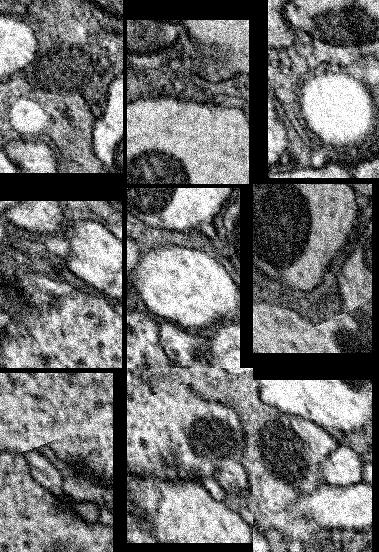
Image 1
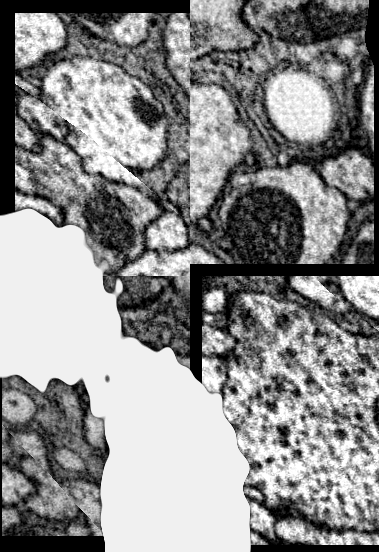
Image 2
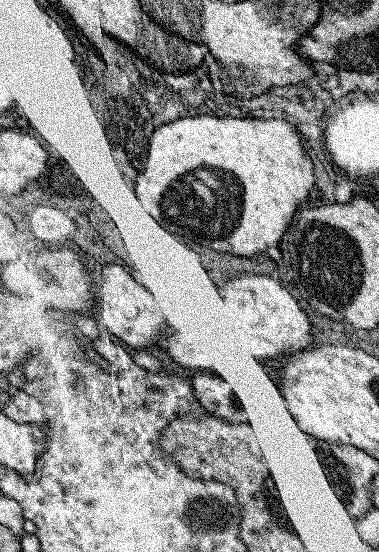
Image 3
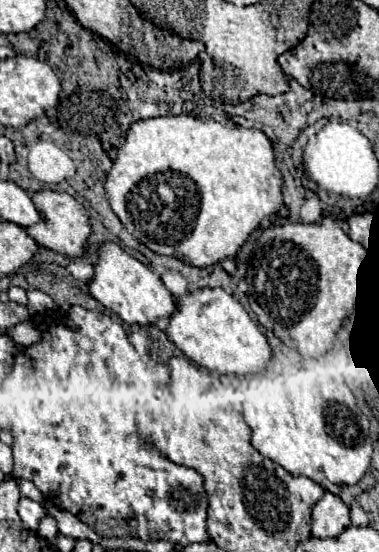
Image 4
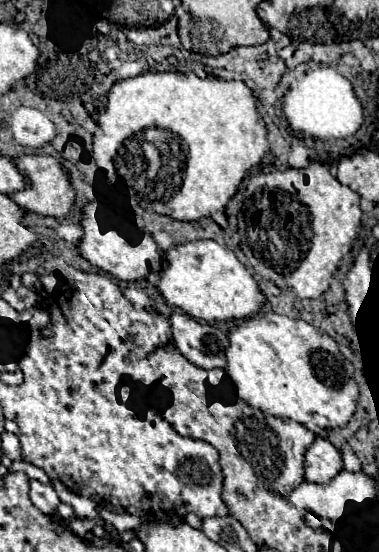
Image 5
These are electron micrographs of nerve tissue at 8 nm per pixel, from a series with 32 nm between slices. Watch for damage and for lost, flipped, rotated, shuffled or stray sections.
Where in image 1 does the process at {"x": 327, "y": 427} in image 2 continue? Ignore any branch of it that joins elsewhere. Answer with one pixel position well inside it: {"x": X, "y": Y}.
{"x": 54, "y": 392}

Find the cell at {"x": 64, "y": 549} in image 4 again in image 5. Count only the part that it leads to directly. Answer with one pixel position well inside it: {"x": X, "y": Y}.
{"x": 82, "y": 527}

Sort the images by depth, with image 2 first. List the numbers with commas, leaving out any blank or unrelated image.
2, 1, 3, 5, 4

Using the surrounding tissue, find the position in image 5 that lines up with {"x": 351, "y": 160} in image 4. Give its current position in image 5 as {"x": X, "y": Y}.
{"x": 335, "y": 102}

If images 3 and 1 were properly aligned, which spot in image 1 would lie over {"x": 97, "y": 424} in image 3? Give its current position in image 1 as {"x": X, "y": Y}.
{"x": 71, "y": 342}

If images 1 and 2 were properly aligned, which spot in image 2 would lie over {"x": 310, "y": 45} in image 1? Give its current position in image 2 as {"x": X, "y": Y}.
{"x": 269, "y": 45}

